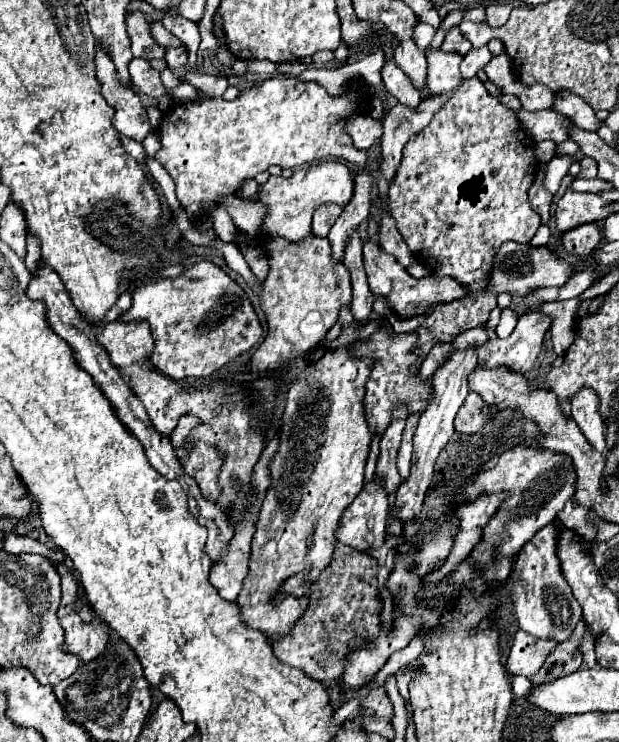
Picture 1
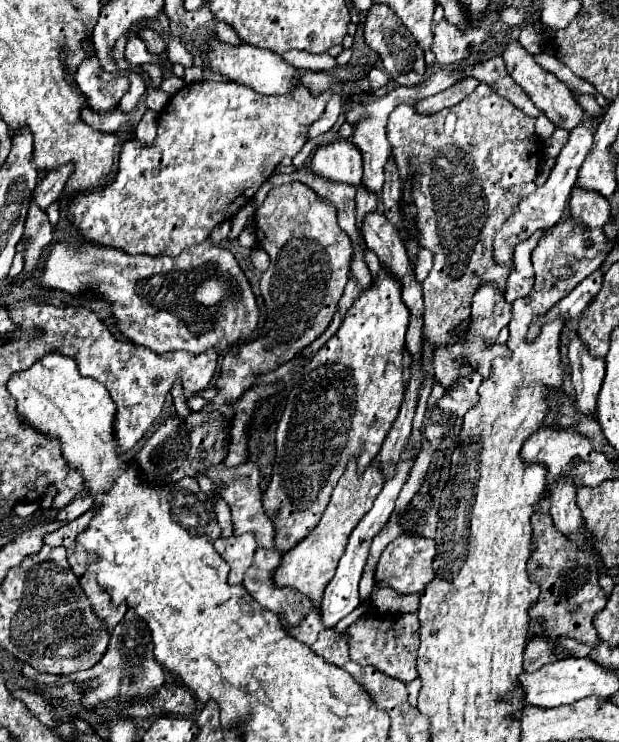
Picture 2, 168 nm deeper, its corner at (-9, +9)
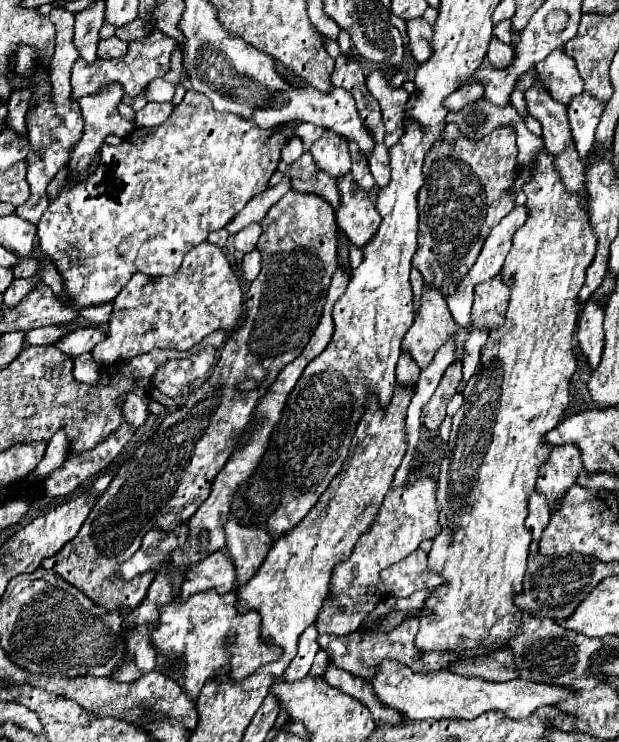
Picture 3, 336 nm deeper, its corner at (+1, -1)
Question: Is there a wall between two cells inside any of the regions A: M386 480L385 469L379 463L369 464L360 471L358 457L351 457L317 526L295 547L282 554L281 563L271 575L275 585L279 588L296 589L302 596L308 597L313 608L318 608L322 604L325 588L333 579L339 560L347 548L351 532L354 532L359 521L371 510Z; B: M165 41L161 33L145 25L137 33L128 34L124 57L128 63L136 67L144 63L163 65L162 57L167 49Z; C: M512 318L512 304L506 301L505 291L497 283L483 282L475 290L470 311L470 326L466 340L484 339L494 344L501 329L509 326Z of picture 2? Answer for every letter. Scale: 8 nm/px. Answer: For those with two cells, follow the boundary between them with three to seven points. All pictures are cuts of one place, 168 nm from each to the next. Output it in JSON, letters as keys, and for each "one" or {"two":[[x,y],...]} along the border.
{"A":"one","B":{"two":[[137,33],[146,47],[153,54],[161,57]]},"C":"one"}

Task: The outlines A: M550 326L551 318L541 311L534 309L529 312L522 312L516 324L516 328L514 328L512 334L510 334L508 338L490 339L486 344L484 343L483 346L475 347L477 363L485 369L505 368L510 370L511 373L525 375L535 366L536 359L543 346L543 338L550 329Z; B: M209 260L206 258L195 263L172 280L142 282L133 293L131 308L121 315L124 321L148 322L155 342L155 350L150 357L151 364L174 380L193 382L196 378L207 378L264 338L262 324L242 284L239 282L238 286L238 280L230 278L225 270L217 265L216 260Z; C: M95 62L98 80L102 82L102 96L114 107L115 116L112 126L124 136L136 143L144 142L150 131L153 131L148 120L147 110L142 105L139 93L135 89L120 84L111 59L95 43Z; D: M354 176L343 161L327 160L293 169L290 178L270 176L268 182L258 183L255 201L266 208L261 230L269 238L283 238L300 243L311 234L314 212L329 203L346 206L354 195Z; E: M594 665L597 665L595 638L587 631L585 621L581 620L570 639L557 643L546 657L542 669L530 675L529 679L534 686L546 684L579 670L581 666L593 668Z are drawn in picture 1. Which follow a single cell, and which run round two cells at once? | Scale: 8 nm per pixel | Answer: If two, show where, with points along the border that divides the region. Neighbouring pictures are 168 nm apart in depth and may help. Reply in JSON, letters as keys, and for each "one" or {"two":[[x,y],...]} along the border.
{"A":"one","B":"one","C":"one","D":"one","E":{"two":[[586,630],[580,640],[583,665]]}}

